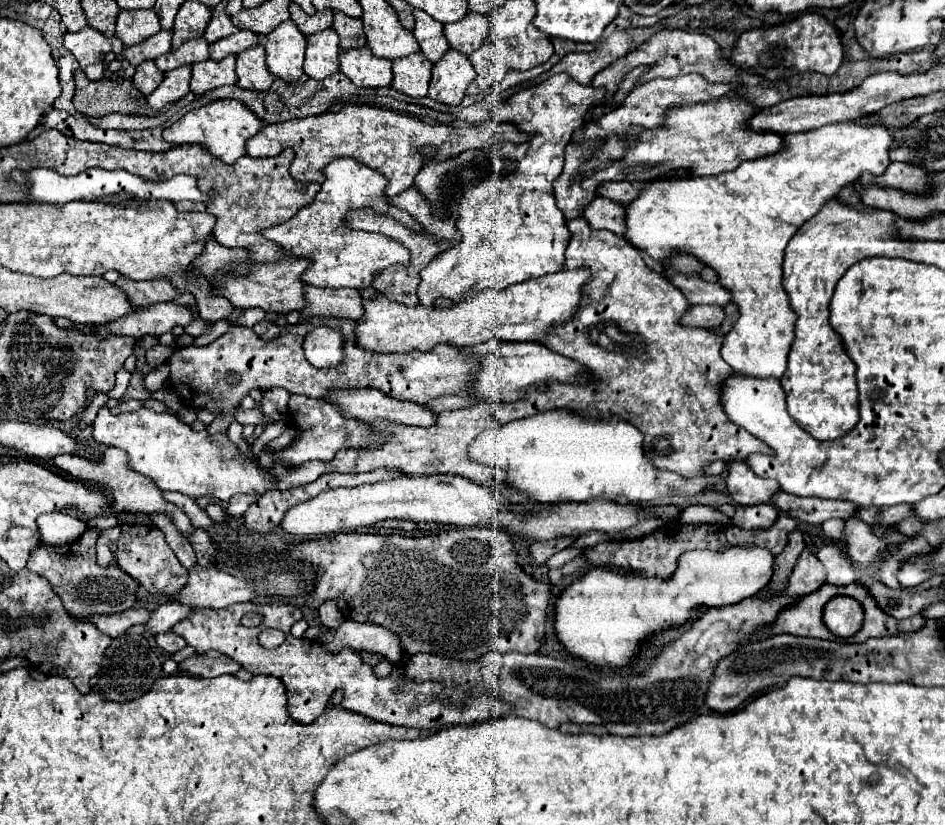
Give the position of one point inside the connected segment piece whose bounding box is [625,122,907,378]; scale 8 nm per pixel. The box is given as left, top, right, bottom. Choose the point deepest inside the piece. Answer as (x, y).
(739, 223)

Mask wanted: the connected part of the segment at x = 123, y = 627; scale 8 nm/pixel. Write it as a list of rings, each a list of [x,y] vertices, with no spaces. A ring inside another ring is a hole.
[[[131,608],[129,612],[121,612],[121,614],[113,614],[113,616],[93,616],[91,622],[97,624],[97,628],[101,628],[101,632],[115,638],[115,636],[127,632],[135,624],[145,624],[149,618],[151,618],[151,610]]]

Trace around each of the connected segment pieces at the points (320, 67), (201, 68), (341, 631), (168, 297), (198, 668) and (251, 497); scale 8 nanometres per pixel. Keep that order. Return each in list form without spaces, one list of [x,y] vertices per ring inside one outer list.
[[[333,28],[315,32],[307,38],[307,54],[303,70],[315,80],[323,80],[339,70],[339,36]]]
[[[227,56],[221,62],[213,62],[213,60],[197,62],[191,68],[193,68],[191,90],[195,94],[205,94],[213,88],[235,84],[235,56]]]
[[[345,620],[337,630],[321,634],[319,640],[325,642],[331,652],[349,646],[355,652],[377,652],[395,664],[401,662],[401,638],[393,630],[387,630],[383,626]]]
[[[119,278],[117,284],[123,288],[123,292],[133,300],[135,306],[153,306],[159,302],[173,302],[181,292],[165,280],[149,280],[149,282],[135,282],[127,278]]]
[[[215,650],[187,658],[179,664],[179,668],[193,676],[203,676],[203,678],[215,678],[221,674],[237,674],[237,670],[241,670],[241,666],[235,660]]]
[[[239,494],[239,496],[233,496],[233,500],[229,500],[229,506],[227,506],[227,514],[229,516],[235,516],[235,518],[241,518],[245,512],[247,512],[247,508],[253,504],[253,502],[257,502],[261,496],[257,494]]]

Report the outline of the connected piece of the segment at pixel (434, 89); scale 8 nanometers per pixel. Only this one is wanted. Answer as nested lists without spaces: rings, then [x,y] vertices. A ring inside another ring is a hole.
[[[447,50],[445,56],[437,64],[433,64],[433,76],[427,96],[449,106],[457,106],[461,104],[465,90],[475,76],[475,68],[465,54]]]

